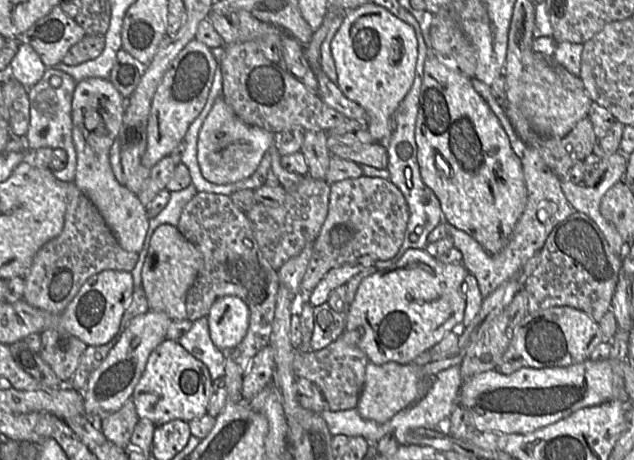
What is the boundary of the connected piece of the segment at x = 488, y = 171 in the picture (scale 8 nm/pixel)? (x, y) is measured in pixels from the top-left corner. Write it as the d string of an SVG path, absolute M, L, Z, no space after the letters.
M433 53L425 61L415 140L421 178L438 198L445 222L470 235L488 253L499 253L525 208L527 191L521 165L499 119L474 89L472 78L447 67Z

